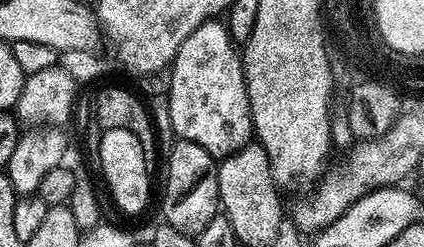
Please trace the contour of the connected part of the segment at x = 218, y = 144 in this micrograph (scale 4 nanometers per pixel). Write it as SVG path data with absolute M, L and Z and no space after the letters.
M217 18L206 20L187 37L183 46L179 46L167 72L169 75L167 97L174 137L195 142L195 146L203 146L203 150L207 150L207 154L215 158L224 158L239 151L255 136L249 95L245 85L245 65L238 49L236 52L233 47L235 47L235 41L230 36L228 27Z

